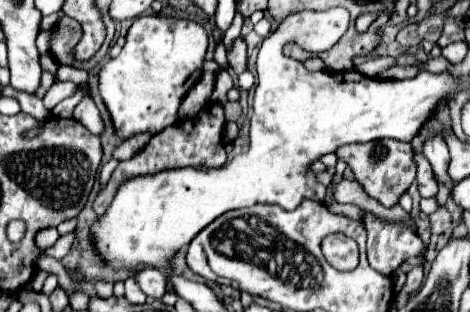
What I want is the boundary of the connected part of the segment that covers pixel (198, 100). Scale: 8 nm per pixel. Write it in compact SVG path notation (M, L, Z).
M203 72L201 80L195 84L195 88L181 102L179 120L189 120L189 118L195 118L199 114L199 110L209 102L209 96L213 92L213 84L215 84L215 74Z

